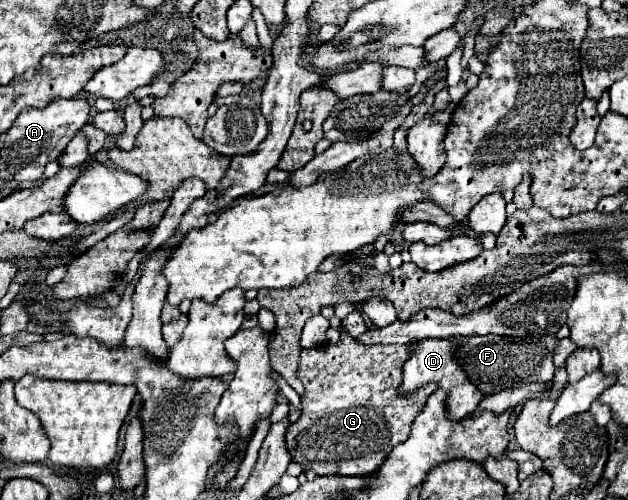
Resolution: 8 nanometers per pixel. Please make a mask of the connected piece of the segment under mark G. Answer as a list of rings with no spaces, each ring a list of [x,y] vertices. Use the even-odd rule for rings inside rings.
[[[341,334],[339,342],[337,344],[321,344],[317,348],[311,348],[311,350],[303,350],[301,352],[301,366],[299,366],[299,380],[303,382],[305,386],[305,394],[301,396],[301,406],[303,406],[303,412],[299,416],[299,420],[295,424],[289,426],[289,432],[287,432],[287,448],[289,448],[289,454],[295,462],[299,462],[303,466],[303,470],[313,470],[317,476],[325,476],[325,474],[343,474],[343,476],[365,476],[365,474],[373,474],[381,468],[381,464],[387,460],[387,456],[391,454],[391,450],[401,444],[403,440],[409,438],[409,432],[411,432],[411,424],[415,420],[415,416],[421,412],[421,408],[425,406],[427,398],[437,390],[437,384],[435,382],[429,382],[421,388],[417,388],[415,392],[409,392],[409,394],[401,394],[399,388],[401,388],[401,382],[403,382],[403,362],[409,358],[409,348],[407,344],[393,344],[393,346],[363,346],[357,338],[351,338],[349,334]]]

